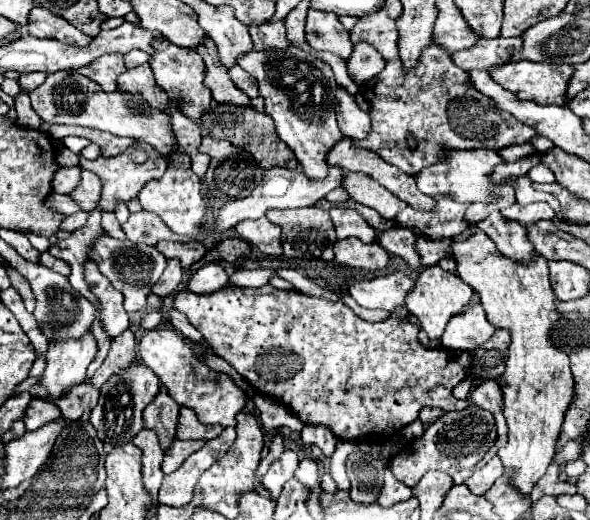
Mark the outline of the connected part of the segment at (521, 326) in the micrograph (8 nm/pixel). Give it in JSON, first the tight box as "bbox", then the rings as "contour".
{"bbox":[453,227,573,495],"contour":[[[473,227],[473,231],[471,239],[453,243],[457,275],[479,293],[487,321],[493,327],[507,329],[511,333],[507,367],[497,379],[503,393],[503,413],[509,427],[509,441],[497,455],[501,457],[505,469],[515,469],[513,485],[529,495],[531,487],[545,475],[549,463],[553,461],[563,415],[573,395],[569,355],[551,339],[551,329],[561,319],[561,313],[555,307],[557,297],[549,283],[547,259],[539,257],[539,261],[529,267],[521,267],[511,263],[511,259],[503,259],[495,243],[491,243],[483,231],[477,227]]]}

